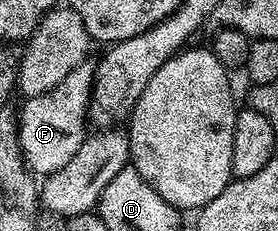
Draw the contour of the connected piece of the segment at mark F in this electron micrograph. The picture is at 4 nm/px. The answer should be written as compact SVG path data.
M93 62L81 63L59 85L53 86L48 93L29 96L22 109L19 109L18 144L21 145L22 158L33 174L45 177L58 172L68 165L86 138L84 125L88 123L94 68Z

